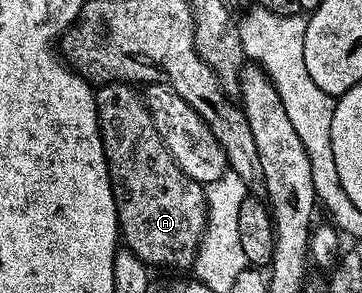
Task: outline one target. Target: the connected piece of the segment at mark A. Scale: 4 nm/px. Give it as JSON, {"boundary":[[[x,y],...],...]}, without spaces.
{"boundary":[[[115,82],[112,84],[97,85],[94,93],[96,98],[96,106],[98,107],[98,133],[102,136],[102,145],[104,146],[104,154],[106,155],[106,165],[108,166],[108,174],[110,175],[110,185],[114,191],[114,201],[116,202],[116,210],[118,211],[118,227],[120,229],[120,240],[125,247],[129,248],[132,254],[136,254],[136,258],[140,258],[151,269],[154,268],[186,268],[189,269],[193,265],[194,260],[198,256],[198,249],[201,246],[202,235],[205,234],[206,228],[206,190],[203,185],[196,183],[192,178],[188,178],[188,174],[184,174],[184,170],[180,170],[180,166],[172,158],[172,154],[168,150],[168,146],[164,146],[162,134],[156,130],[156,126],[152,122],[152,114],[146,105],[146,97],[133,83]]]}

